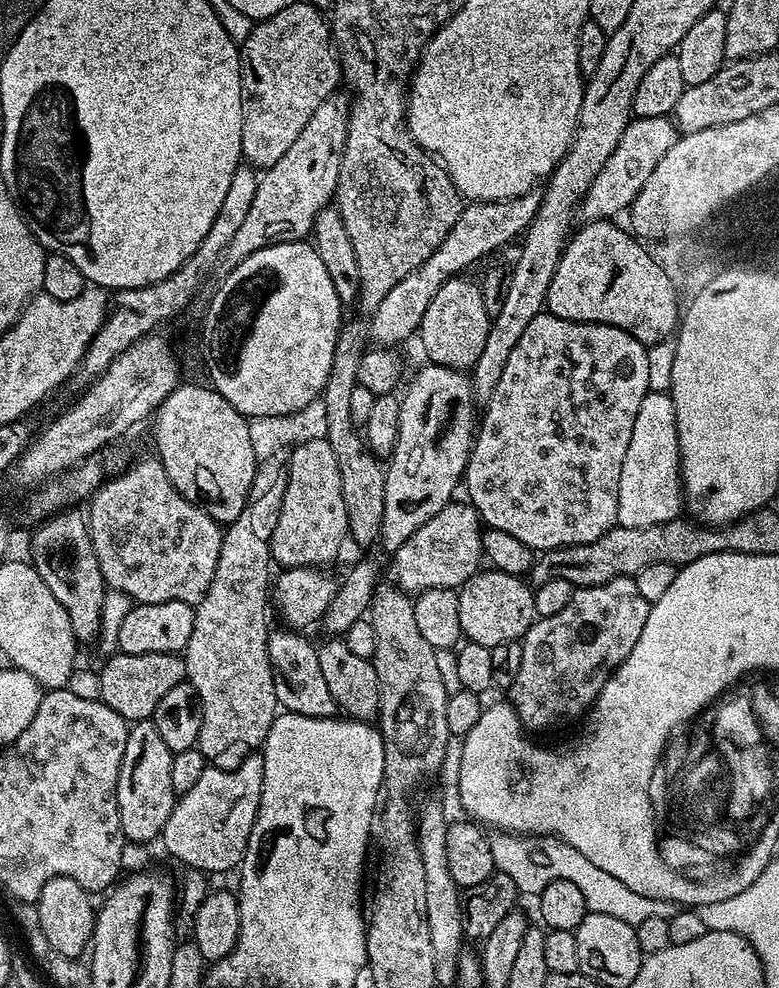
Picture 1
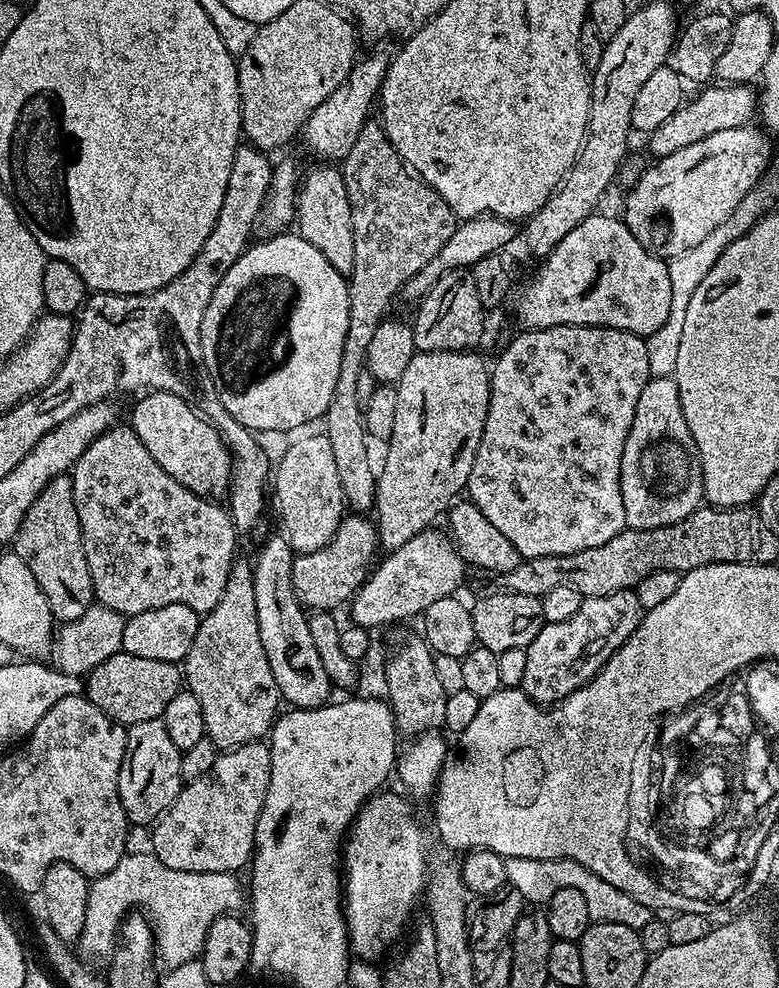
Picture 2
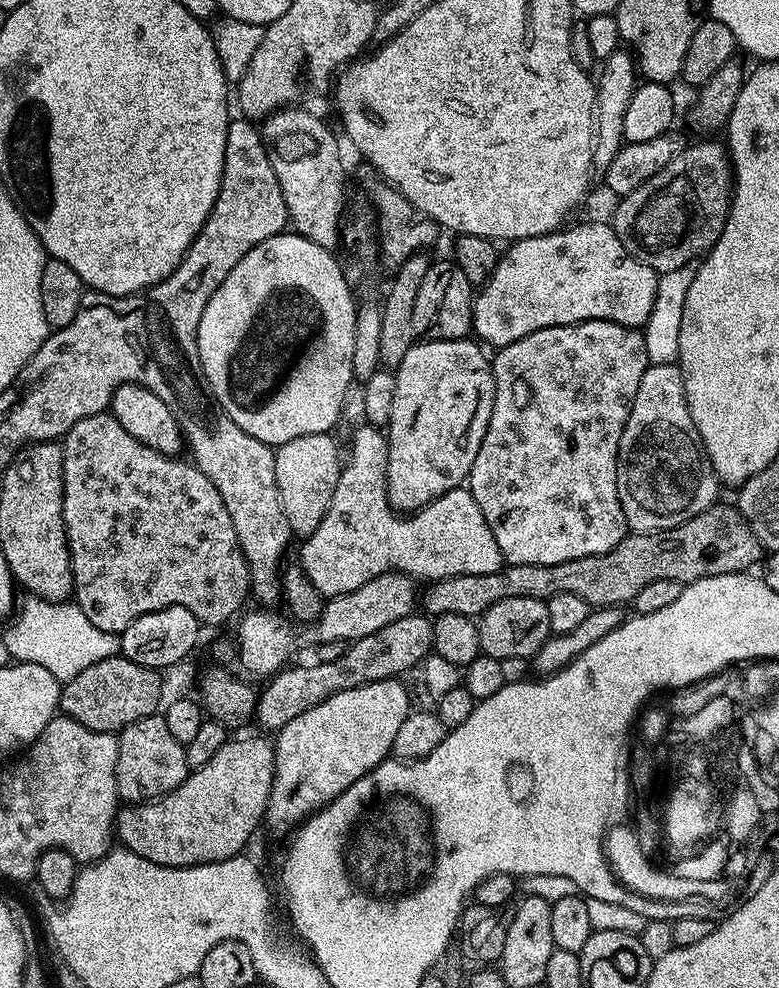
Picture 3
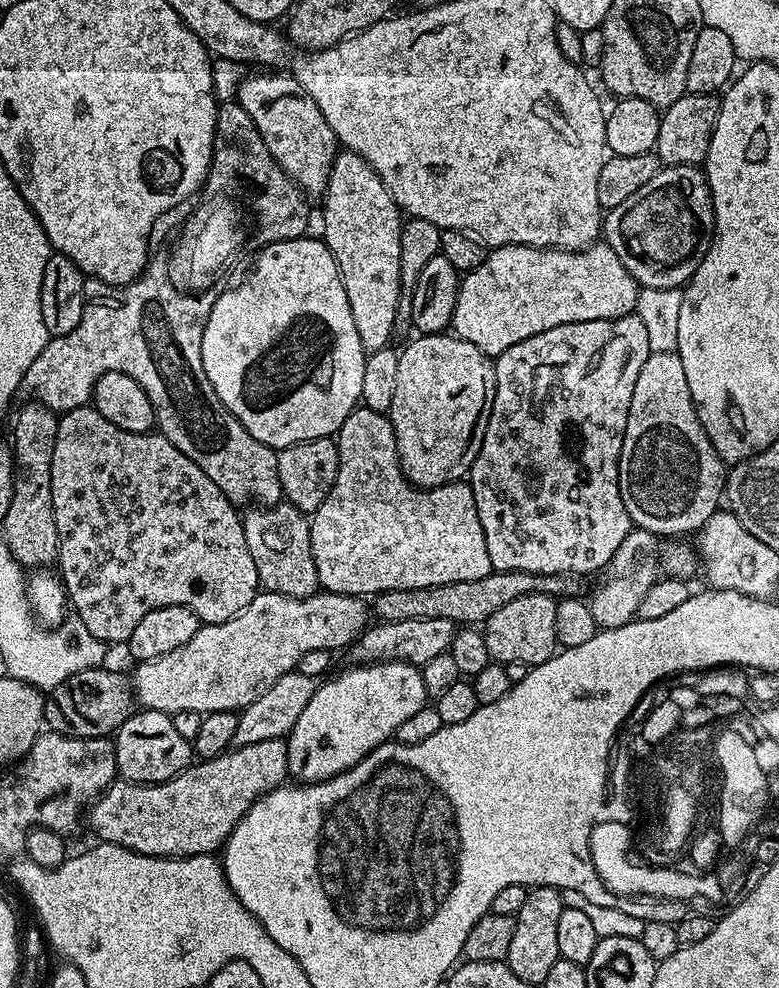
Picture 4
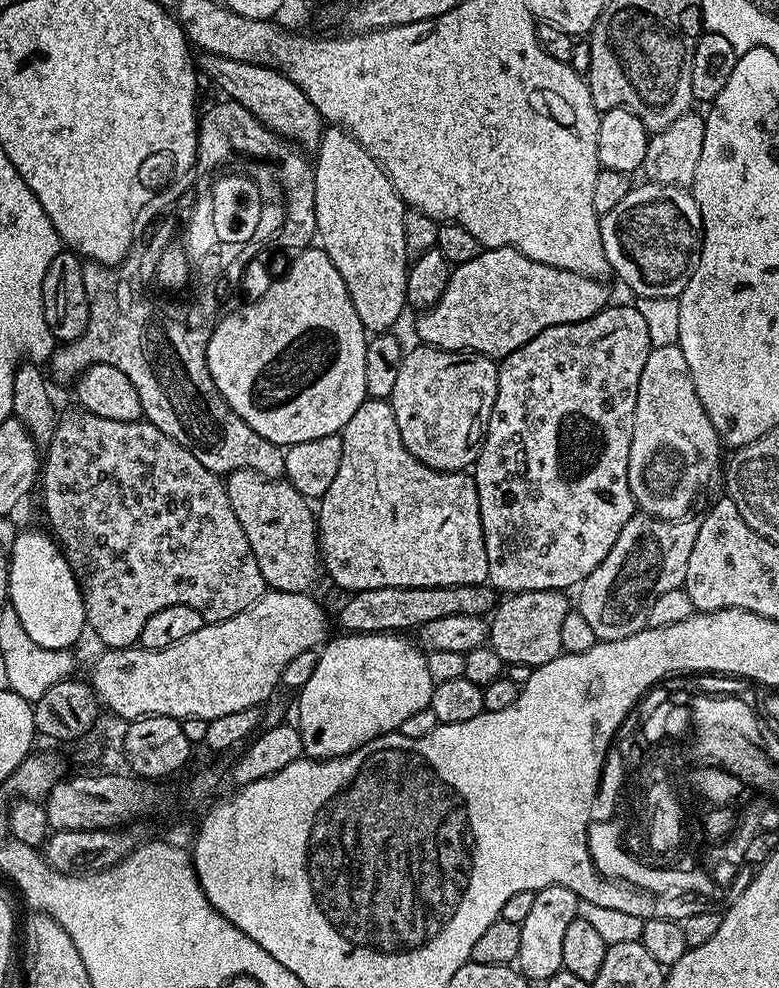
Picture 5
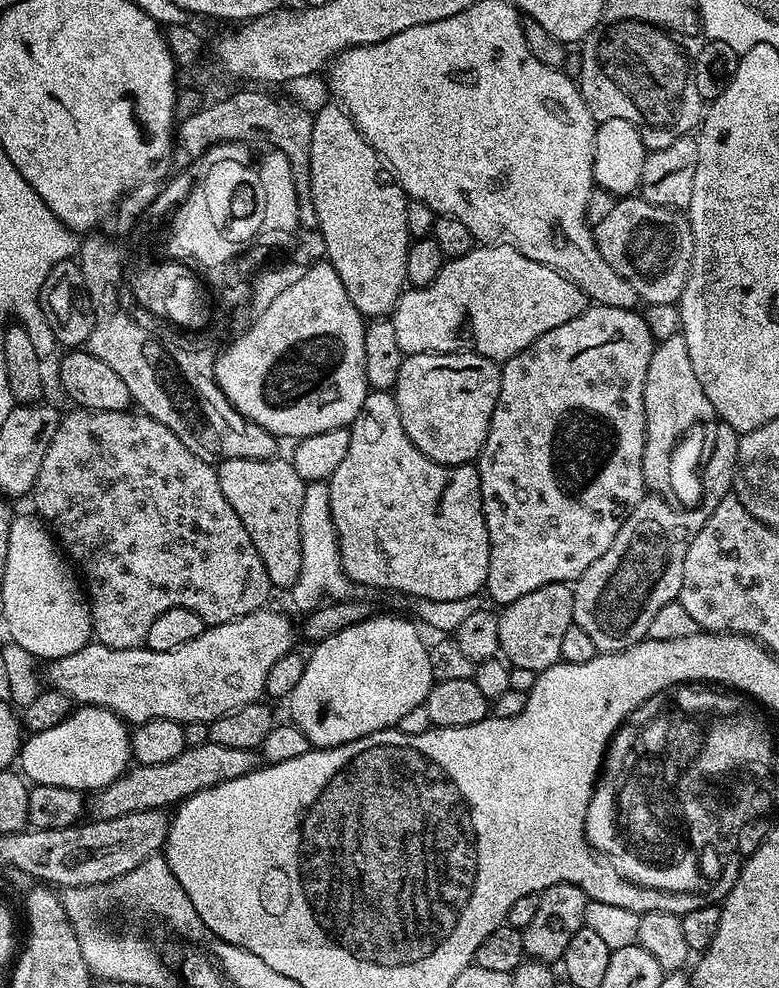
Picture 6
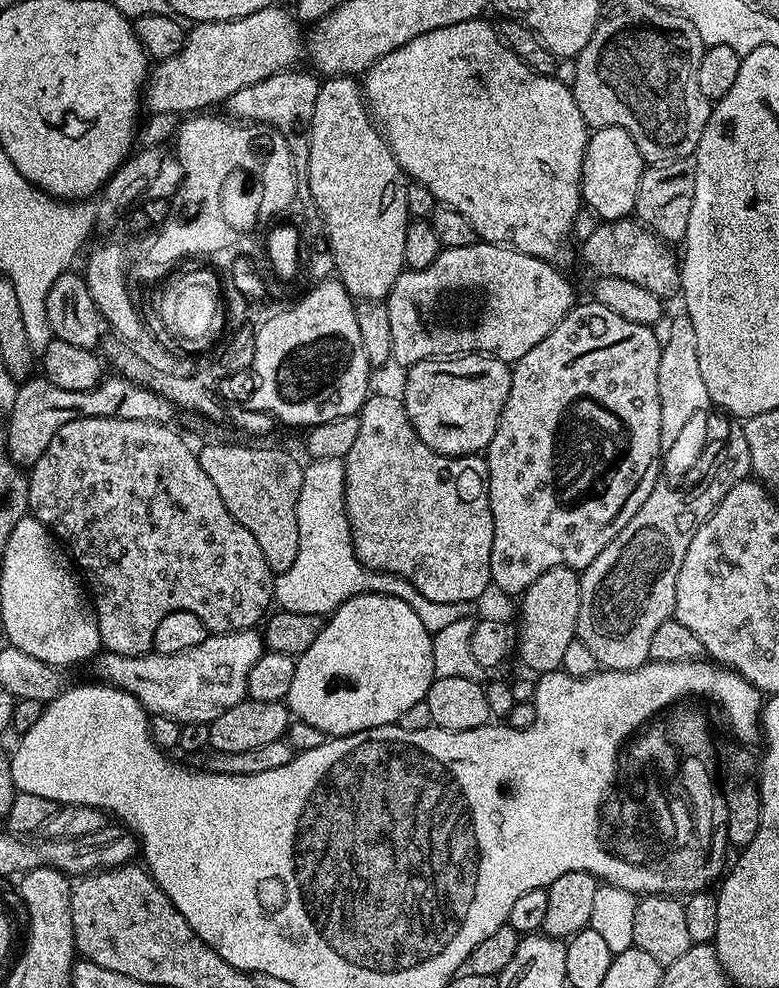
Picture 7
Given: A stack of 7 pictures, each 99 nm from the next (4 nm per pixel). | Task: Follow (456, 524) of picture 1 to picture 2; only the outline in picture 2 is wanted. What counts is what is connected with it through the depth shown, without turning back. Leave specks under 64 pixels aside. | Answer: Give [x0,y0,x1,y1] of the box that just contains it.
[350,531,466,630]

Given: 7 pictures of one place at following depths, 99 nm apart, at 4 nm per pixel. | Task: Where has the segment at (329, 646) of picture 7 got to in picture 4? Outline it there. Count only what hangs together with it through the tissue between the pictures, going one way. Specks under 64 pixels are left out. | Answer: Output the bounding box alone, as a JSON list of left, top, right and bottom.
[286,660,430,784]

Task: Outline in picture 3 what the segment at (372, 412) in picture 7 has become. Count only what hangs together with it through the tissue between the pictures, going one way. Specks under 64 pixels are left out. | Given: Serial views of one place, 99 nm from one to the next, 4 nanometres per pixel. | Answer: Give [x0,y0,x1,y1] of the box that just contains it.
[298,422,504,598]

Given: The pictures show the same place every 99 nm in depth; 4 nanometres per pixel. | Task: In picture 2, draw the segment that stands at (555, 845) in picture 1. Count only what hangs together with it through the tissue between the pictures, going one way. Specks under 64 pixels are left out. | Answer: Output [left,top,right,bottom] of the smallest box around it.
[505,858,654,929]

